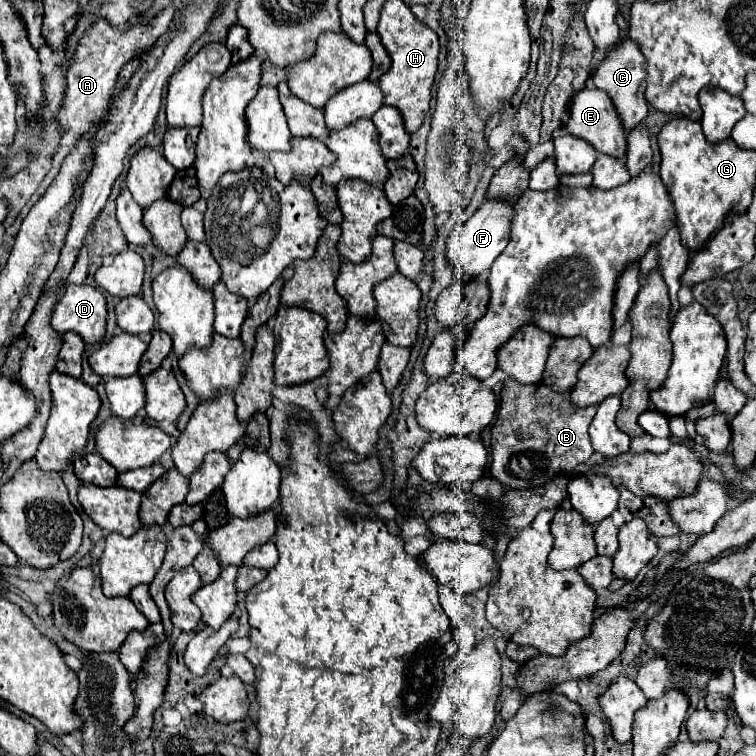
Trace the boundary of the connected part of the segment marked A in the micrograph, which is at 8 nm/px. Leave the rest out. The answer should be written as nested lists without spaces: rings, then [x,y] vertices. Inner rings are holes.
[[[169,6],[159,16],[155,16],[155,20],[151,24],[131,26],[125,30],[111,30],[111,26],[105,20],[97,20],[87,30],[81,44],[77,46],[75,58],[71,60],[71,68],[67,74],[67,96],[65,96],[63,108],[57,116],[57,120],[61,122],[61,126],[65,130],[75,130],[75,134],[81,136],[83,132],[89,130],[89,126],[97,118],[101,118],[105,114],[107,98],[111,96],[111,92],[115,88],[119,70],[135,56],[135,52],[155,44],[155,40],[167,32],[167,28],[173,20],[173,12],[175,10]]]

